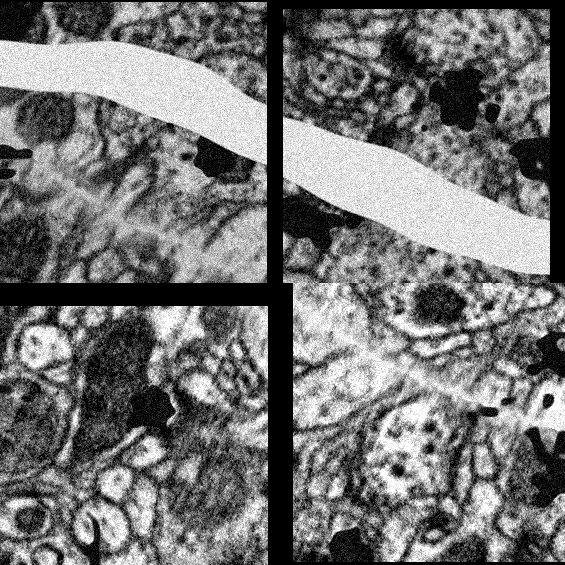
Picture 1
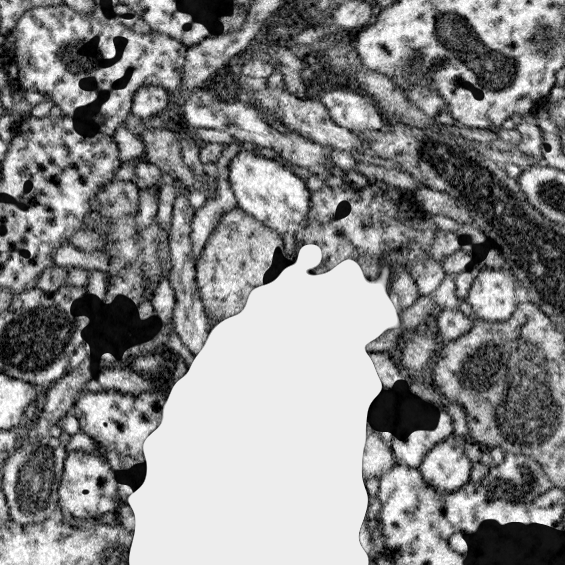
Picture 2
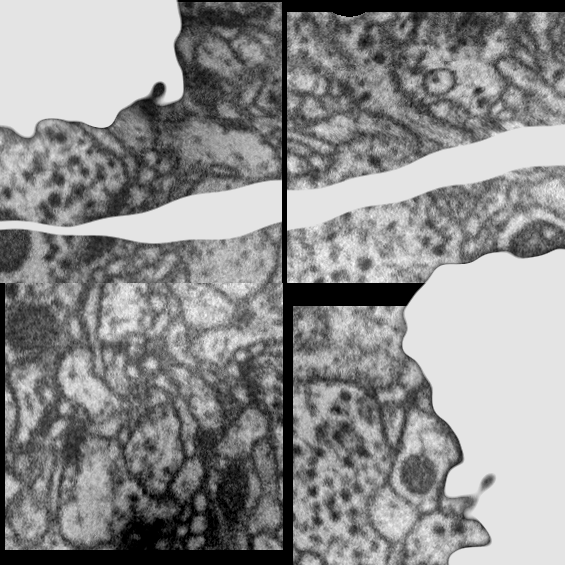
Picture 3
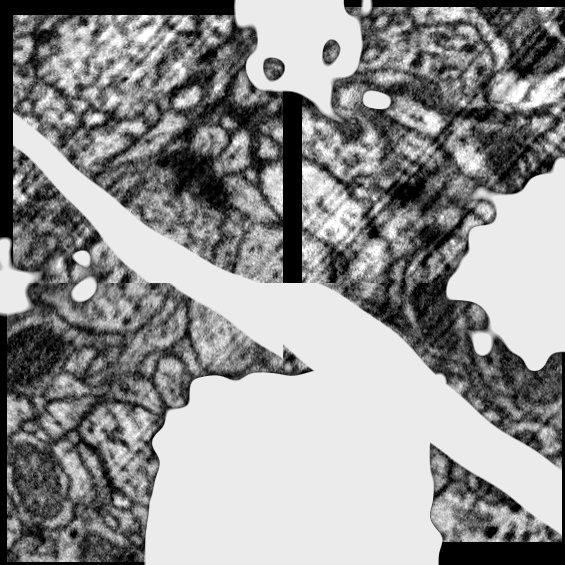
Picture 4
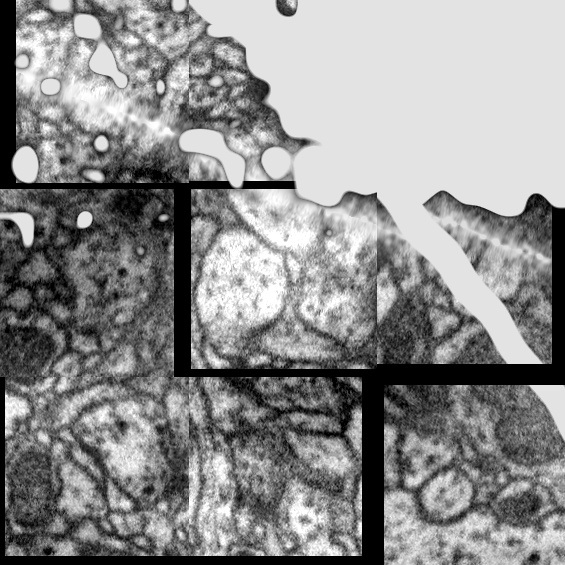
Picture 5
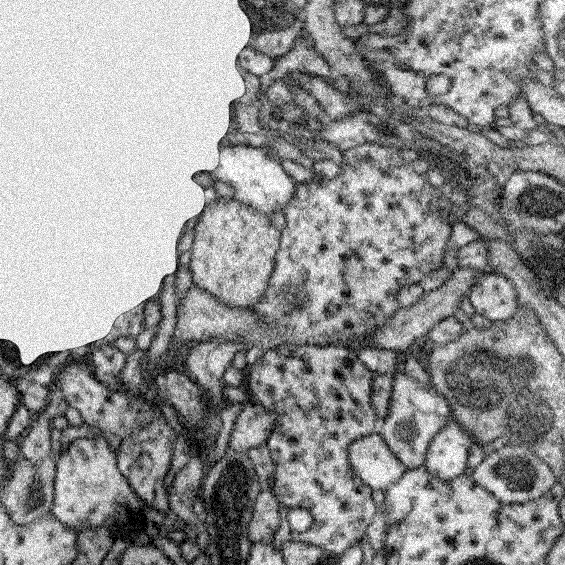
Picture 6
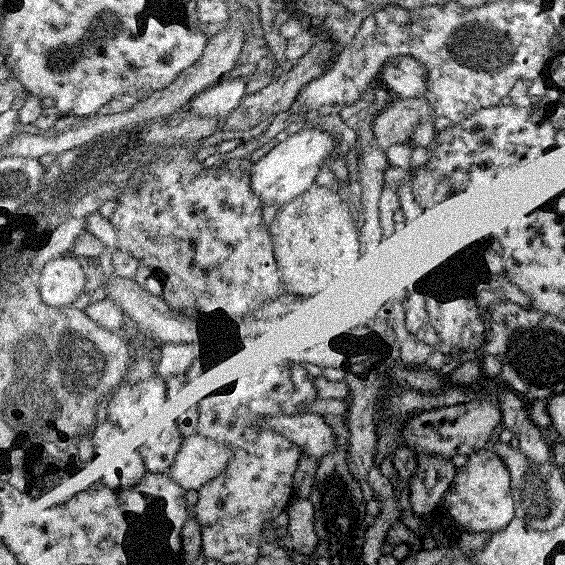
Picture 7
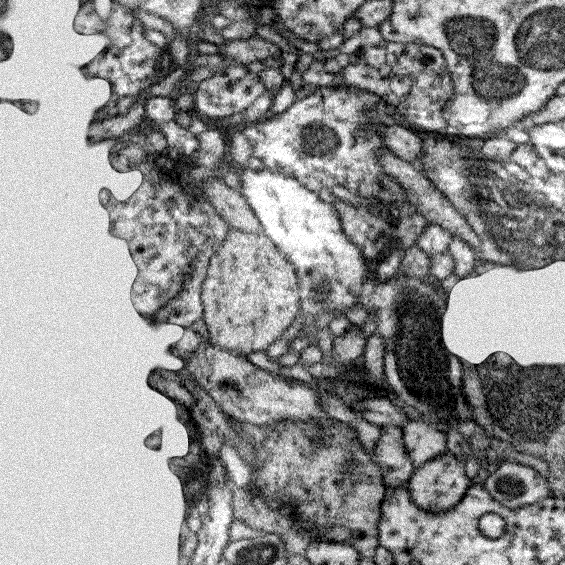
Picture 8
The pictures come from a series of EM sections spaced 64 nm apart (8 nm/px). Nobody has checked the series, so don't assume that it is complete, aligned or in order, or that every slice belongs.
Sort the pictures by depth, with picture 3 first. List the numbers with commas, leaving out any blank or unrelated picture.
3, 6, 7, 2, 5, 4, 8, 1

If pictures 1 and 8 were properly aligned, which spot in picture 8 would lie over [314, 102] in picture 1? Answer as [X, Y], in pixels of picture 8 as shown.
[251, 120]

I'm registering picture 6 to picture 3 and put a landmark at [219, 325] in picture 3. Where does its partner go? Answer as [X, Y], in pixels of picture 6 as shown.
[213, 328]

